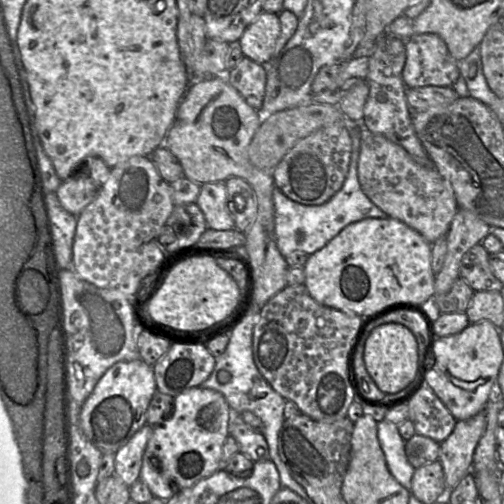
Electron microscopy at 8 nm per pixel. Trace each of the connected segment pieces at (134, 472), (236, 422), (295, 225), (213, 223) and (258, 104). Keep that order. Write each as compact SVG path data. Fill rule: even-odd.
M145 424L115 453L115 474L127 486L140 477L142 458L153 427Z
M234 414L228 426L238 445L238 451L247 455L252 461L269 460L269 447L262 433L255 431L240 419L240 414Z
M361 124L350 127L352 154L349 171L341 189L321 205L303 205L286 197L278 187L273 190L275 237L279 252L288 256L293 251L303 251L308 255L323 248L343 228L367 218L387 218L363 192L358 180L358 158L361 145Z
M210 182L201 185L196 204L204 214L207 228L230 230L235 222L227 205L225 182Z
M247 57L226 74L228 82L241 94L247 104L261 111L266 87L266 65Z

